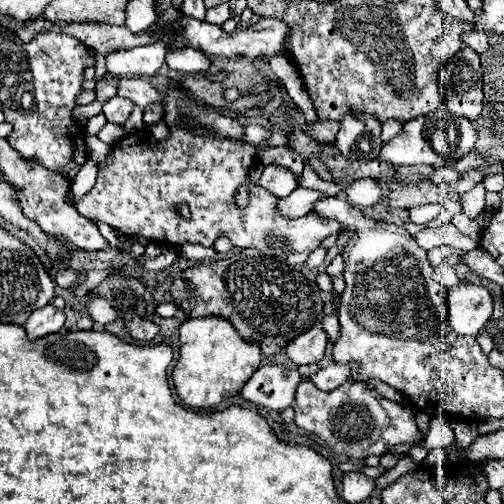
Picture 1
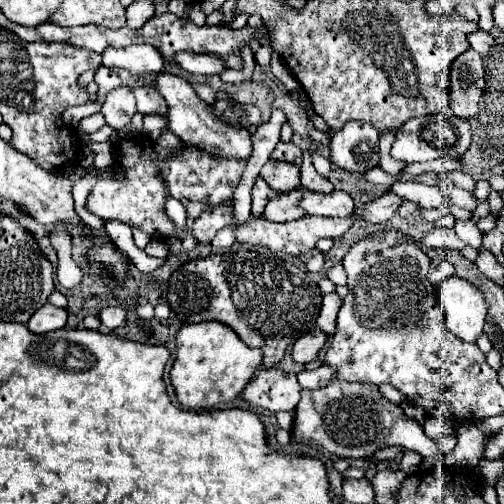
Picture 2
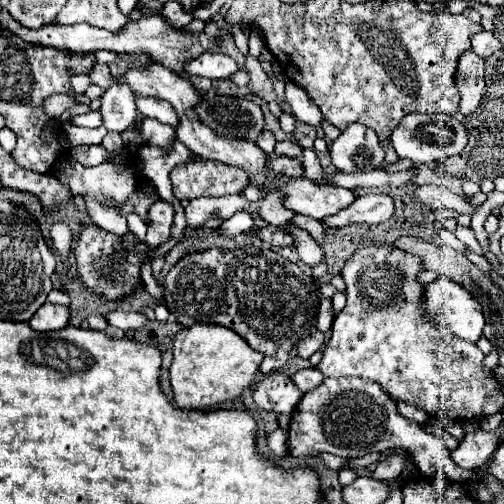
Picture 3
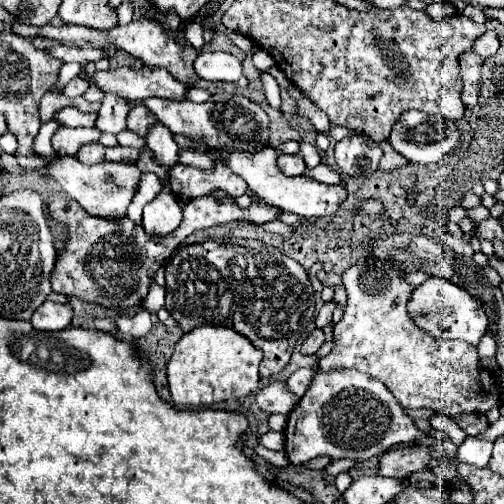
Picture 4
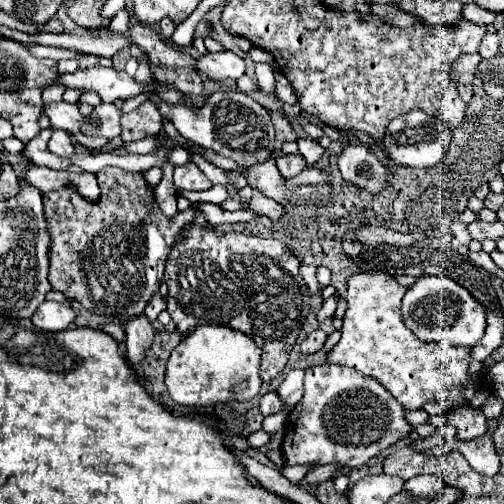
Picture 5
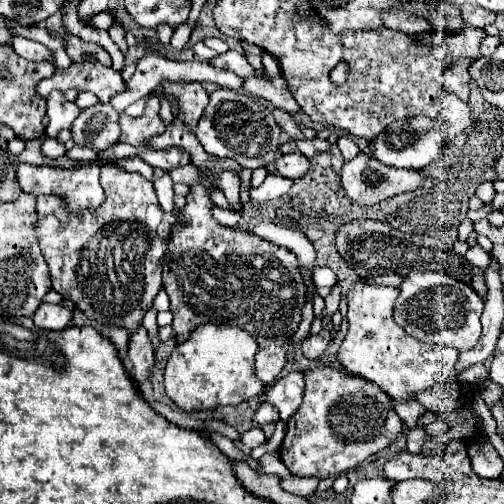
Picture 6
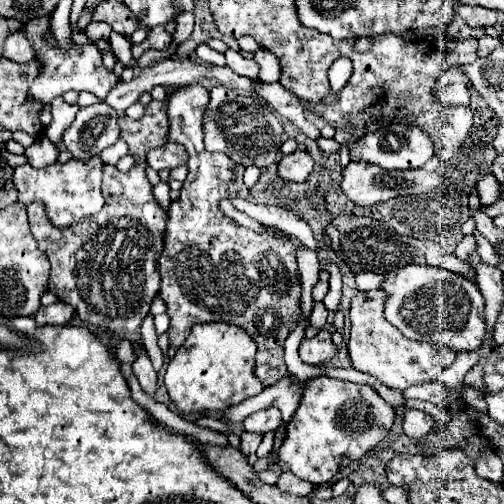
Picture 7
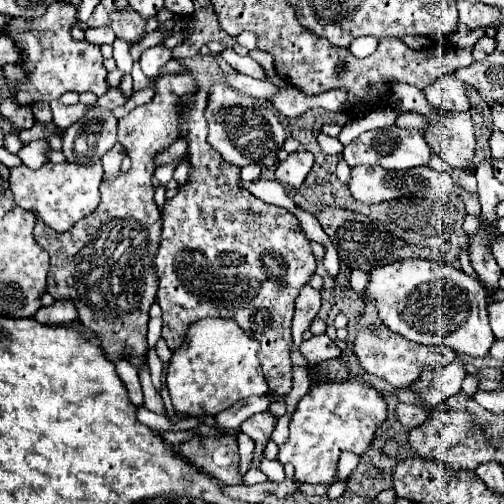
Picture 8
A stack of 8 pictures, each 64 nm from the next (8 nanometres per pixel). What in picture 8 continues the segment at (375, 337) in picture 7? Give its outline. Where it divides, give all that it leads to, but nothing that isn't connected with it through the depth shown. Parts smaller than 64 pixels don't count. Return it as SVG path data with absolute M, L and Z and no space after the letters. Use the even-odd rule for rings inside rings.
M364 298L364 302L366 302L366 308L364 308L364 316L360 318L360 332L356 336L354 352L360 358L360 366L366 372L390 382L394 388L408 388L412 382L416 382L420 378L422 366L432 364L432 366L440 368L440 366L450 364L456 358L456 354L448 346L442 346L442 344L440 346L422 346L422 344L416 344L416 342L410 342L410 340L402 338L396 332L390 332L380 322L380 318L376 314L376 308L370 304L370 300ZM370 326L376 326L378 336L370 334Z

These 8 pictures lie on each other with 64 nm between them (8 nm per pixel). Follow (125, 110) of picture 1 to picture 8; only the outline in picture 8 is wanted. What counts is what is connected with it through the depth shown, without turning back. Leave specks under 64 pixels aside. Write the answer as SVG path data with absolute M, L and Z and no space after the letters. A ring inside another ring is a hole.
M92 108L84 118L70 126L62 138L66 162L90 166L116 144L116 118L112 112Z

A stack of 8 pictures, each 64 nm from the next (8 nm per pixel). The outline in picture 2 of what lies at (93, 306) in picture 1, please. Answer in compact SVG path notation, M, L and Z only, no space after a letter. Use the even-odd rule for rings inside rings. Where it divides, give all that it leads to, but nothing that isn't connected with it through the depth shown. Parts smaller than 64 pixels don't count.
M102 308L100 310L100 320L108 328L120 328L126 324L126 310L124 308Z

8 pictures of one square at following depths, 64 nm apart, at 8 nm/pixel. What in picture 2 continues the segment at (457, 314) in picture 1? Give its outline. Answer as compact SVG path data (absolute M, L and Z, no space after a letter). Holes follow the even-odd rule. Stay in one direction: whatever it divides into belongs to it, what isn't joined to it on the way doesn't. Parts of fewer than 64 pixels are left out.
M450 276L438 286L436 294L446 308L448 330L466 342L476 342L482 334L486 318L482 292L478 292L472 284Z

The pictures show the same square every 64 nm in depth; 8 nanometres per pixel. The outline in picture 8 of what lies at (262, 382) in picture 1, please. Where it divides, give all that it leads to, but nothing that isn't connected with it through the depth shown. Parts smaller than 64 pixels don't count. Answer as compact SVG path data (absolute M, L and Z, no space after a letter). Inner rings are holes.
M260 412L260 414L254 414L250 416L246 422L242 422L240 430L244 434L248 434L254 442L256 442L256 450L254 450L254 460L252 464L260 470L260 462L264 460L264 450L266 450L266 444L270 440L270 434L274 430L274 424L276 424L276 418L268 412Z

